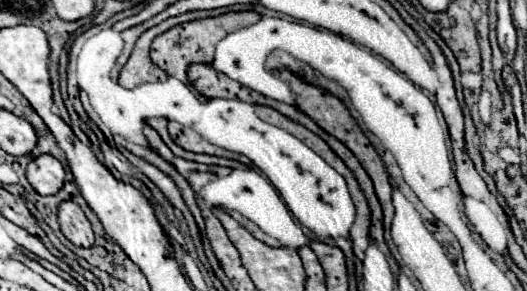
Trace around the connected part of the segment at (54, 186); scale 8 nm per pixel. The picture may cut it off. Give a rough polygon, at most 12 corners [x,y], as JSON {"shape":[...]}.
{"shape":[[53,155],[27,165],[27,181],[39,195],[63,187],[63,165]]}

